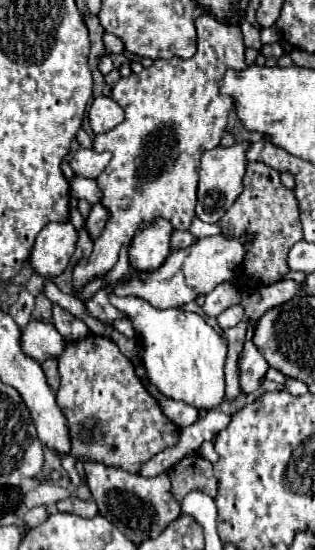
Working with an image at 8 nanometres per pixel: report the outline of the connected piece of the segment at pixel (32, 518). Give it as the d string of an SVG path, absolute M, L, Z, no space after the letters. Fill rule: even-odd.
M45 507L29 509L29 511L21 517L21 521L27 523L27 527L37 527L37 523L43 523L45 519L47 519L47 511L45 511Z

